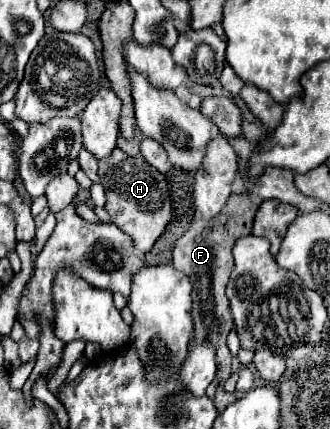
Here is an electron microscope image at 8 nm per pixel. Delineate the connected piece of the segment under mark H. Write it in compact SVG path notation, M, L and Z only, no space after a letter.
M114 149L110 157L98 161L100 183L106 191L106 213L110 215L112 223L118 225L126 235L132 237L134 247L140 253L148 253L156 239L164 233L170 217L172 207L168 201L168 183L166 177L156 171L152 165L144 161L140 155L128 155L122 149Z

